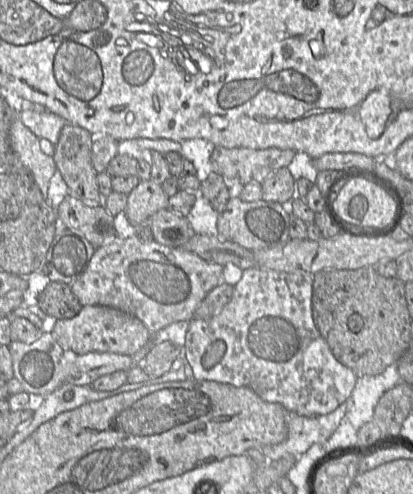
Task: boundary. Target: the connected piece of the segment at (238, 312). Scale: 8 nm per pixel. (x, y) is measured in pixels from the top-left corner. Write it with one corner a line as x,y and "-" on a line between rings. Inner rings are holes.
256,266
244,269
240,280
234,285
231,300
222,310
211,318
191,319
189,321
185,336
184,352
186,360
193,371
194,380
214,381
236,387
248,387
262,400
269,403
280,404
288,413
295,413
300,416
320,416
335,411
350,397
358,377
351,369
335,359
326,341
318,331
312,315
312,285
313,274
303,270
282,272

